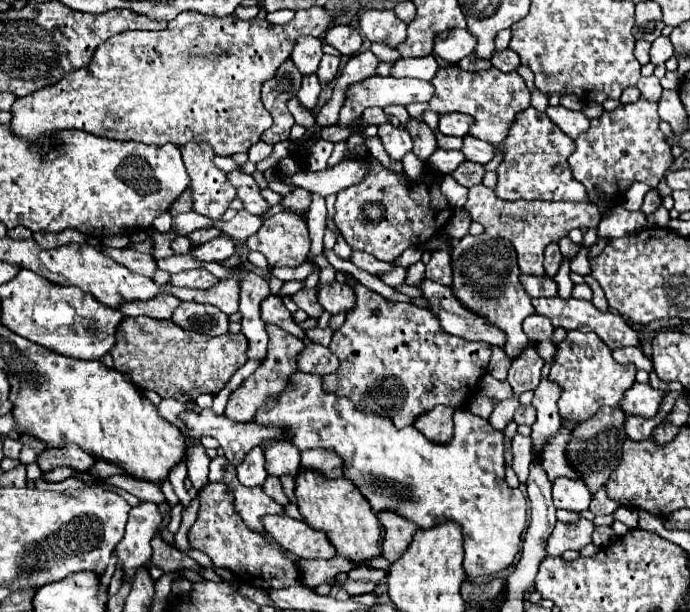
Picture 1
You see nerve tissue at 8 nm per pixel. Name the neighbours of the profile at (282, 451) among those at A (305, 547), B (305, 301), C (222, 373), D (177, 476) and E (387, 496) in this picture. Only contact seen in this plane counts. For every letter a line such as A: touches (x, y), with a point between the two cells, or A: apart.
A: apart
B: apart
C: apart
D: apart
E: touches (294, 445)

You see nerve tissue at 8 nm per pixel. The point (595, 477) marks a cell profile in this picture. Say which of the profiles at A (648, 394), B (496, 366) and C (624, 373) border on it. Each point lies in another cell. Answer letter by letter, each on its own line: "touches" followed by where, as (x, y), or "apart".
A: touches (623, 409)
B: apart
C: touches (597, 412)

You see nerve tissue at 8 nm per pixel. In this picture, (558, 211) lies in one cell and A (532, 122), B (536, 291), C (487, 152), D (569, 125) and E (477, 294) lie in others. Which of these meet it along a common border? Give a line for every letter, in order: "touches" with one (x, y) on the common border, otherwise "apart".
A: touches (536, 199)
B: touches (533, 274)
C: apart
D: apart
E: touches (511, 245)

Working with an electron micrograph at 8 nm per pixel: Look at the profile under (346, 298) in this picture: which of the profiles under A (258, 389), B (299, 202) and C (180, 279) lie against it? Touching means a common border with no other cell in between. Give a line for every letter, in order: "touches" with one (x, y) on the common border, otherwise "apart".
A: apart
B: apart
C: apart

